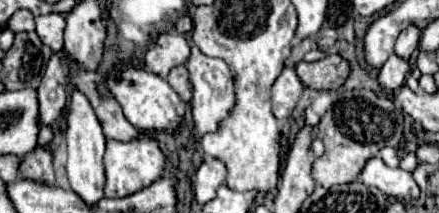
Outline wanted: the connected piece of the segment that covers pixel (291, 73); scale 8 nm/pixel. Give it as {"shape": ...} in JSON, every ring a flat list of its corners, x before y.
{"shape":[[284,66,272,86,272,110,278,120,288,118,292,114,302,90,304,90,304,84,298,78,296,70,290,66]]}

